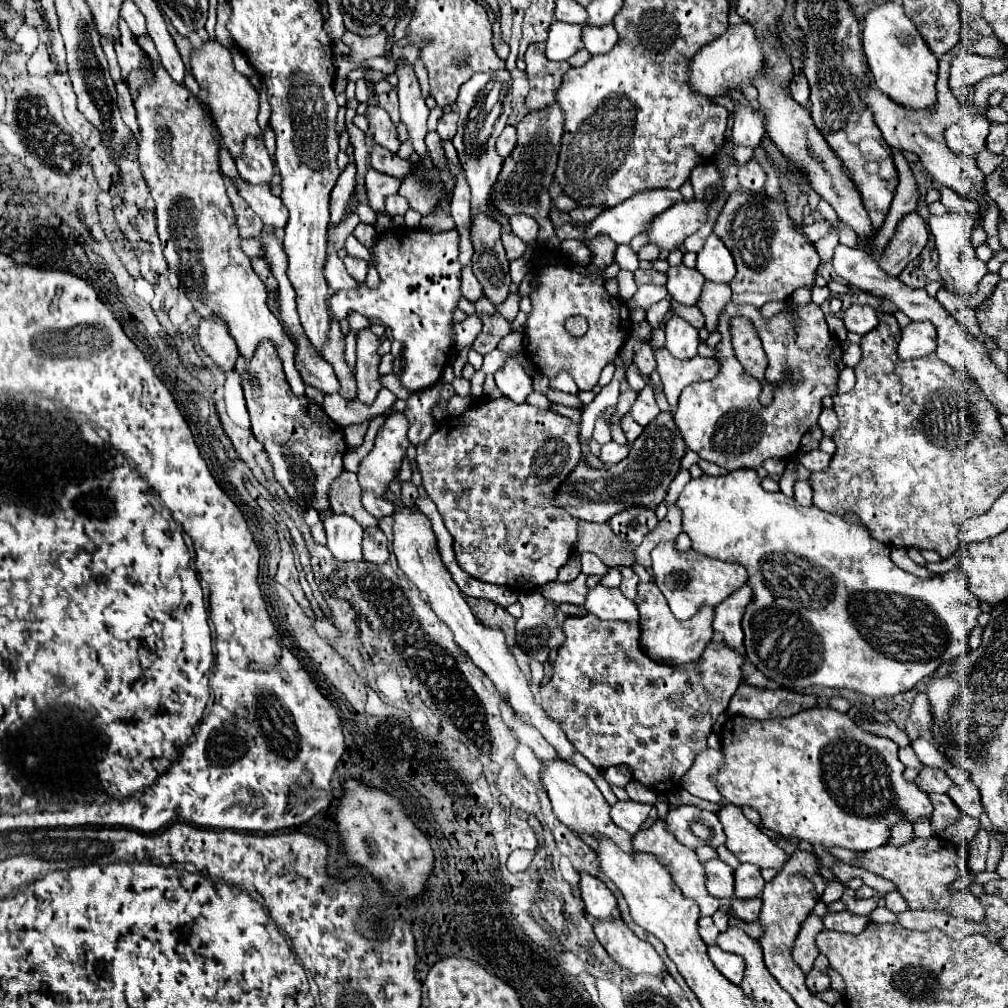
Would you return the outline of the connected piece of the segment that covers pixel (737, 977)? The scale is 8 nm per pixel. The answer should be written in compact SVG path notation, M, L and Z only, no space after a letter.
M711 945L709 949L709 959L713 961L713 965L735 985L739 985L743 981L743 959L739 955L721 951L717 945Z

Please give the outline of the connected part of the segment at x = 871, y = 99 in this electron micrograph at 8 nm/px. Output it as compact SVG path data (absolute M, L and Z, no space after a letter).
M943 83L943 87L939 87L939 95L937 95L937 105L933 109L911 109L905 105L895 103L893 99L885 97L885 93L881 93L879 89L873 89L873 85L863 85L857 87L863 103L871 109L877 127L883 133L883 139L887 141L889 147L897 147L901 151L913 151L919 155L921 163L925 165L925 169L945 187L957 191L961 197L971 199L971 201L979 201L983 195L983 183L985 183L985 175L981 173L981 169L975 165L973 157L963 157L957 155L955 151L949 151L945 139L943 139L943 131L945 127L949 127L951 123L955 123L959 119L959 101L955 99L953 91L949 89L949 83Z

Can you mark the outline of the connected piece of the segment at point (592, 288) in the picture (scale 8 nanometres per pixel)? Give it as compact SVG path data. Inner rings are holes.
M605 235L591 241L589 249L593 253L593 265L587 267L591 277L579 275L573 269L565 267L563 263L547 263L537 271L539 285L529 295L533 311L529 313L525 325L527 335L527 343L523 349L525 357L549 379L557 377L561 371L569 373L581 391L591 391L597 385L603 367L617 357L621 345L625 343L627 337L625 327L629 329L631 325L629 309L625 307L623 301L611 297L605 291L603 287L605 281L599 275L599 269L607 267L613 261L615 247L617 245ZM573 313L583 315L589 323L589 331L583 337L571 337L565 331L565 319Z

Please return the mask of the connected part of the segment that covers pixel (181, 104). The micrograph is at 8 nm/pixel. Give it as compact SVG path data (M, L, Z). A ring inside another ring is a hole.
M153 65L153 73L153 81L143 85L135 99L141 125L137 155L157 205L157 231L167 265L177 273L187 297L203 319L217 315L227 323L241 357L251 359L263 341L271 341L283 361L293 395L303 397L305 385L293 365L291 339L287 339L281 323L269 311L265 285L239 247L239 231L219 169L219 139L213 135L213 119L207 117L207 111L185 85L173 83L161 65ZM177 165L183 165L183 169Z

